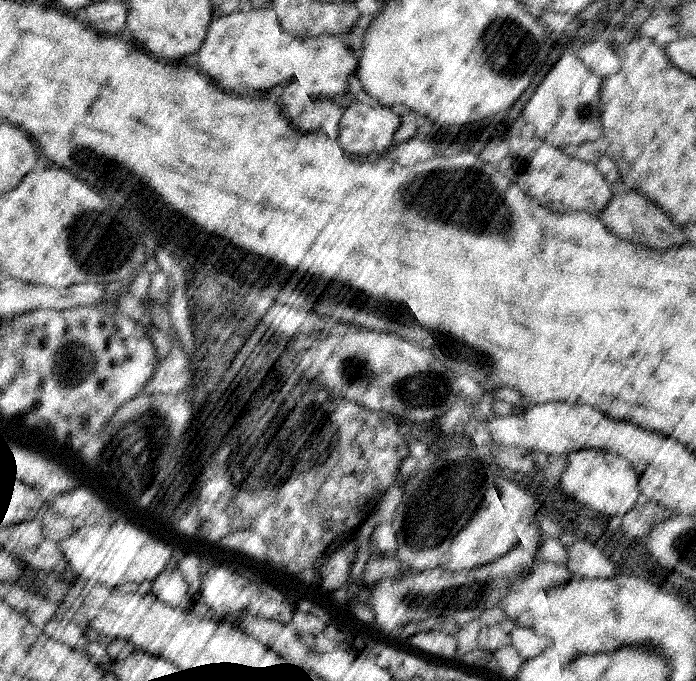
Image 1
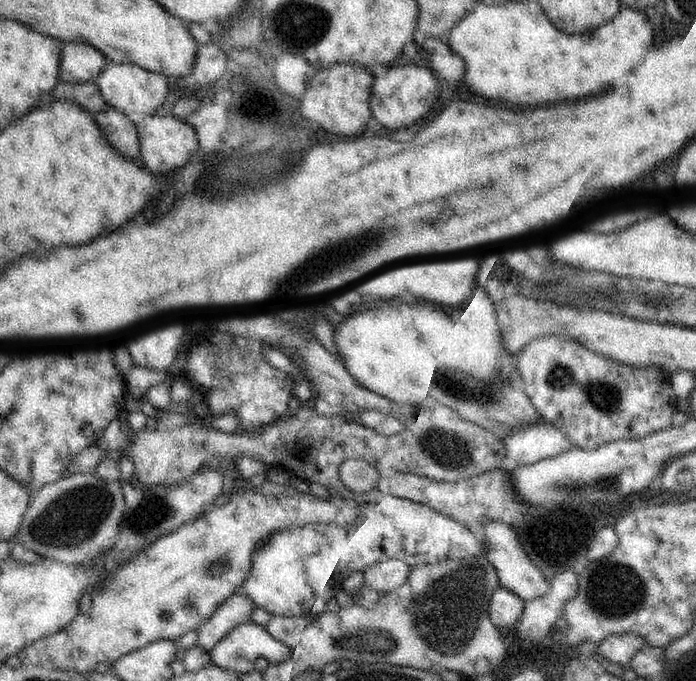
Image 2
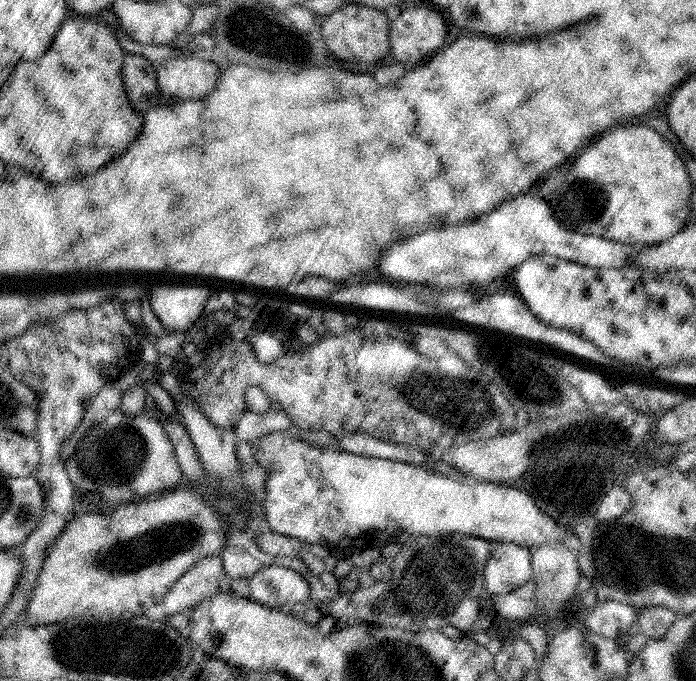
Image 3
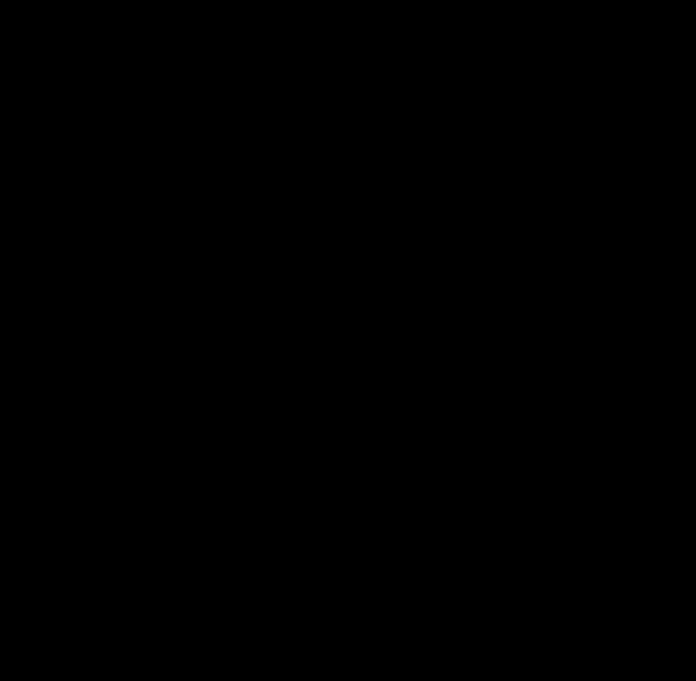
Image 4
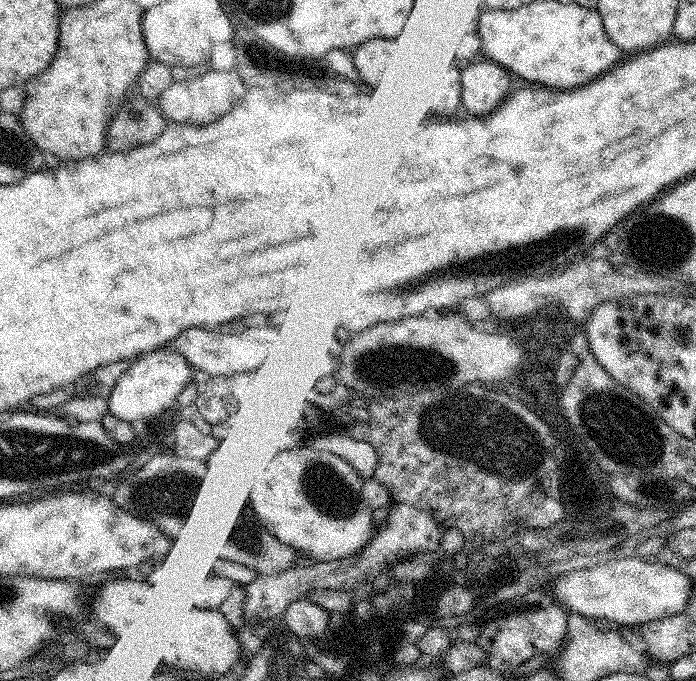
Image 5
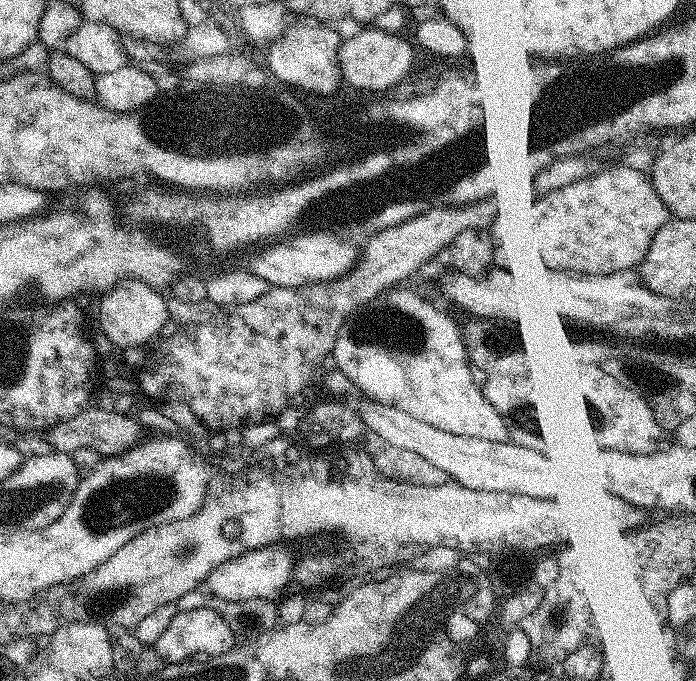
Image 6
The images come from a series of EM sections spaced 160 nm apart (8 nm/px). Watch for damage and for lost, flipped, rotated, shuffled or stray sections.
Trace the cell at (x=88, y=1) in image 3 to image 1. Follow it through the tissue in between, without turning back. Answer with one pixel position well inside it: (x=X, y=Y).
(x=694, y=56)

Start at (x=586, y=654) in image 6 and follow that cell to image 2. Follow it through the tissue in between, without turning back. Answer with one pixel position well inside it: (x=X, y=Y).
(x=619, y=649)

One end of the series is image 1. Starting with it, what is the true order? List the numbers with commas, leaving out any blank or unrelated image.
1, 5, 3, 2, 6

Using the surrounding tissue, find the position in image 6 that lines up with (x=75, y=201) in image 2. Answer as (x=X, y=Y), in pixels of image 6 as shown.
(x=39, y=151)

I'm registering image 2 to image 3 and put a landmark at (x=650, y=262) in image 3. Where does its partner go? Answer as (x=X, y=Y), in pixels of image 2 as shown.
(x=651, y=252)

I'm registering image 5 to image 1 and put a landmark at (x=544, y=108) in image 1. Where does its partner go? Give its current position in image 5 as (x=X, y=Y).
(x=216, y=46)

